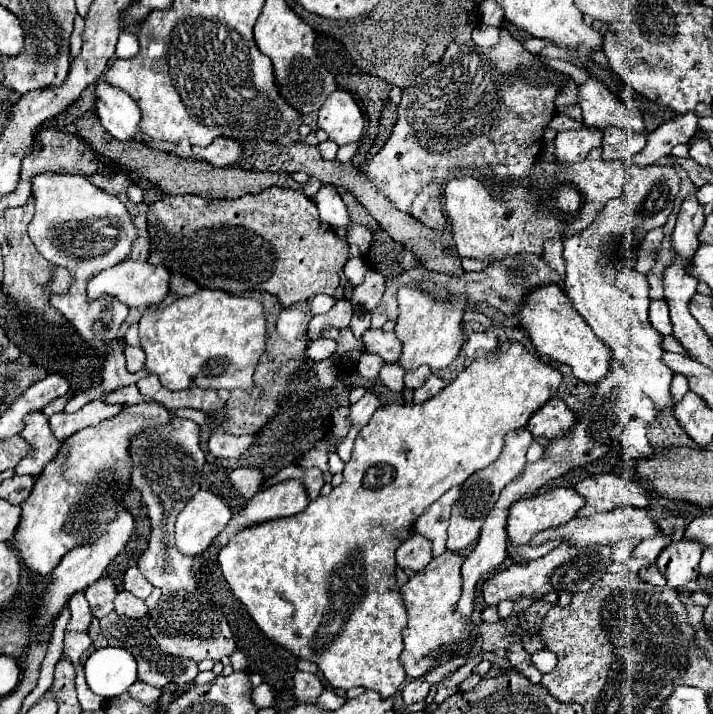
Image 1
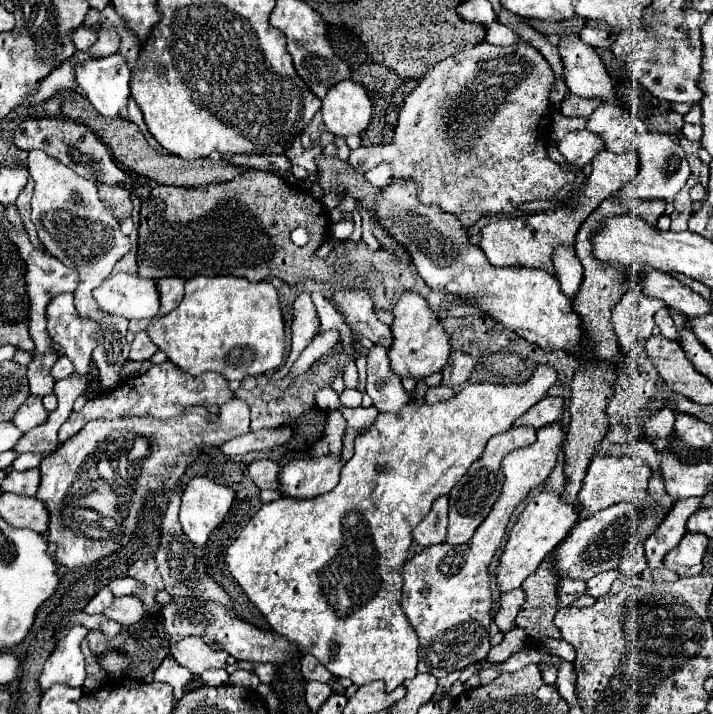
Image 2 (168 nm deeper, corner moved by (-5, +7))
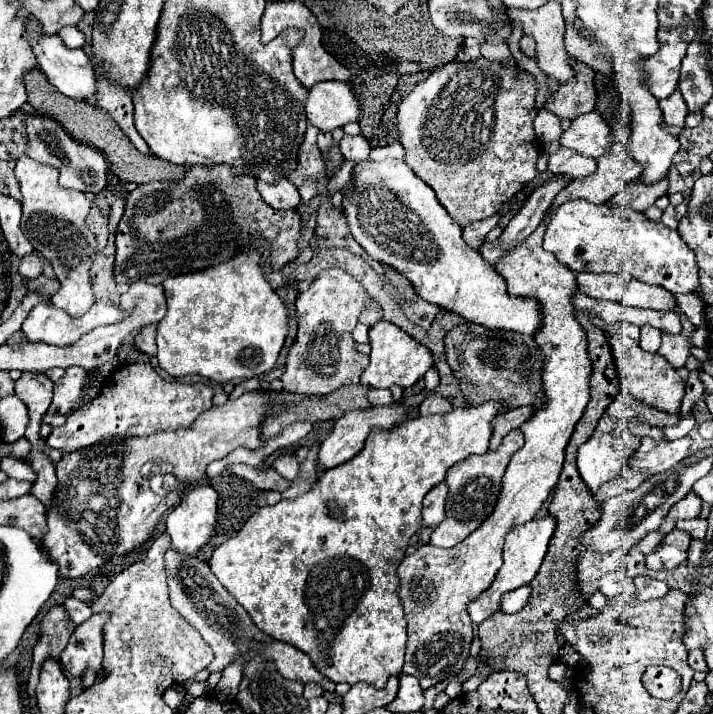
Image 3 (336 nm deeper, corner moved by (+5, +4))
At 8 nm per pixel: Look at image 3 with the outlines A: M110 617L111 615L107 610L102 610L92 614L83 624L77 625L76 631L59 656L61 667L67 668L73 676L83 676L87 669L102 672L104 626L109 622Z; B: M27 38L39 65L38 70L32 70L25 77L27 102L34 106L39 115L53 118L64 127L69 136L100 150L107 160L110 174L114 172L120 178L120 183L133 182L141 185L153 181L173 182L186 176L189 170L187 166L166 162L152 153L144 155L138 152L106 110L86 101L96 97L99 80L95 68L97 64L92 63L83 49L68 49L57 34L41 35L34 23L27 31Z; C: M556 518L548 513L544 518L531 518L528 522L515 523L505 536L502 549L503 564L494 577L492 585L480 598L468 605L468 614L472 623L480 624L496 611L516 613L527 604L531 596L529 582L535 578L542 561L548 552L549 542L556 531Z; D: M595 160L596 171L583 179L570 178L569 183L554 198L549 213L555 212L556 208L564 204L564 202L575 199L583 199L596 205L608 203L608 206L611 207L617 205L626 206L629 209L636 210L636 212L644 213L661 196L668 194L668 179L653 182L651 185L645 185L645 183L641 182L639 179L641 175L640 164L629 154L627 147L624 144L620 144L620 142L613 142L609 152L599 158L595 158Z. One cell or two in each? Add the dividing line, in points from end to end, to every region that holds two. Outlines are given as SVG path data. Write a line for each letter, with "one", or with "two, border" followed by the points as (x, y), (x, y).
A: one
B: two, border (39, 68), (43, 75), (65, 96), (71, 97), (74, 100), (85, 101)
C: two, border (528, 585), (522, 585), (507, 591), (499, 599), (499, 610)
D: two, border (638, 179), (628, 183), (607, 202)

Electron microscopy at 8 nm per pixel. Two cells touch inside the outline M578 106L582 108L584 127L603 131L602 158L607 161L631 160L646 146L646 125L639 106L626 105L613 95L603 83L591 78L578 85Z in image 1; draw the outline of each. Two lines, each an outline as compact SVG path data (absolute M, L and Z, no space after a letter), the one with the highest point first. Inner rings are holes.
M596 78L578 85L578 106L583 110L584 127L601 131L617 127L638 135L648 133L641 108L626 105Z
M622 128L603 129L602 158L607 161L631 160L646 146L646 135L638 135Z

